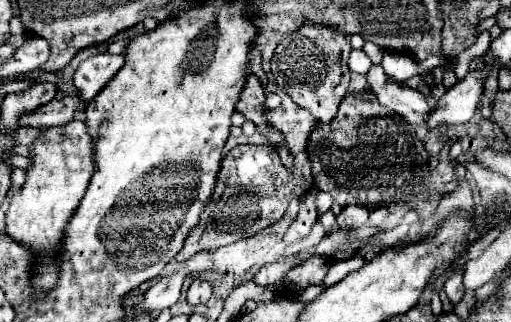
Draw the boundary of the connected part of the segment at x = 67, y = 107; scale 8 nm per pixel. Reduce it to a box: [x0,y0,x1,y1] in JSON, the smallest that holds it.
[18,98,80,130]

